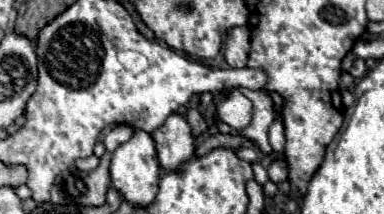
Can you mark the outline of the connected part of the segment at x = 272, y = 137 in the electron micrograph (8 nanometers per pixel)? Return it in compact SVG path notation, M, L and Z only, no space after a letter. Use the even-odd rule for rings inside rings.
M273 121L269 127L269 141L273 151L279 153L279 159L283 159L283 149L285 149L285 133L283 133L283 123L281 121Z

